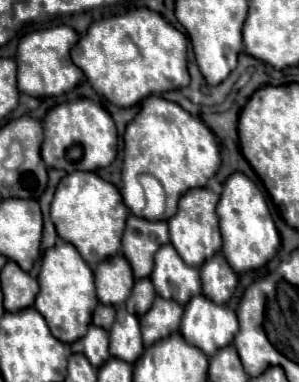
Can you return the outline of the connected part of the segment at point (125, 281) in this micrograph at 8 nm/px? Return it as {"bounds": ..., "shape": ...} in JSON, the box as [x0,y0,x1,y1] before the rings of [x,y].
{"bounds":[95,255,133,305],"shape":[[[123,255],[109,257],[101,261],[95,269],[95,287],[97,287],[97,297],[103,305],[121,305],[129,297],[133,289],[133,271],[131,265],[125,261]]]}

